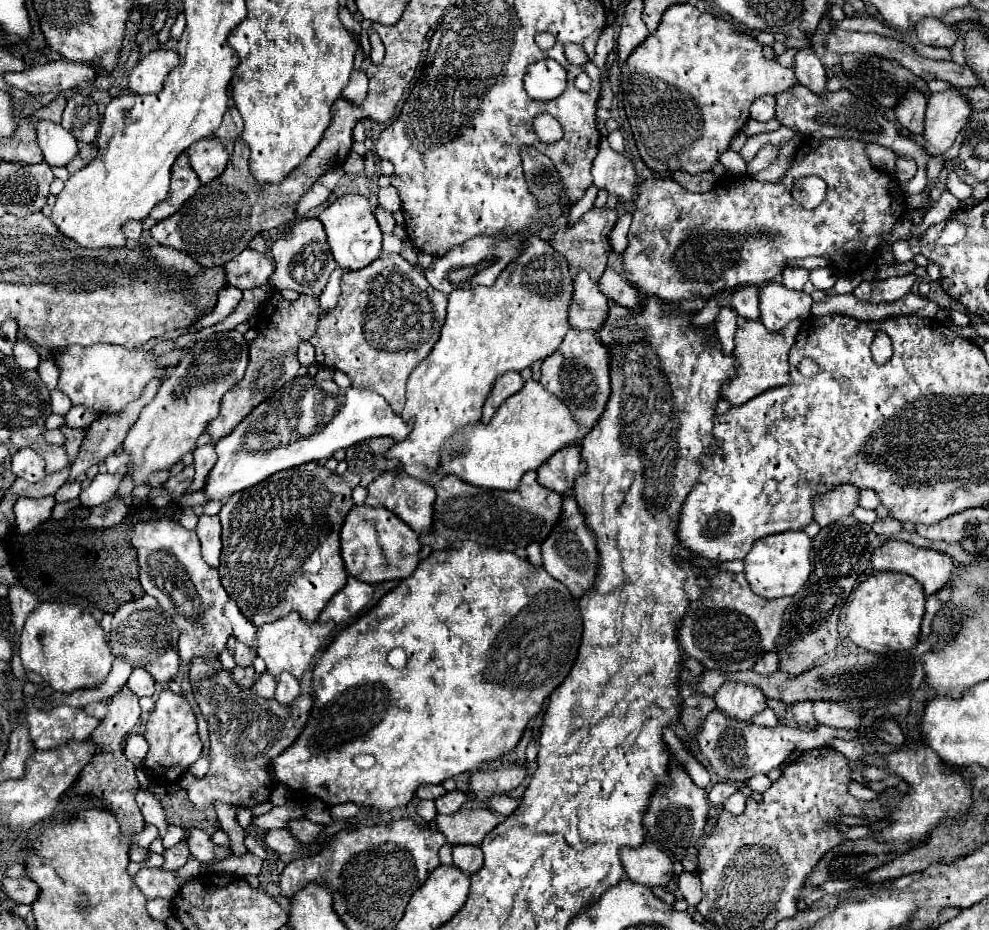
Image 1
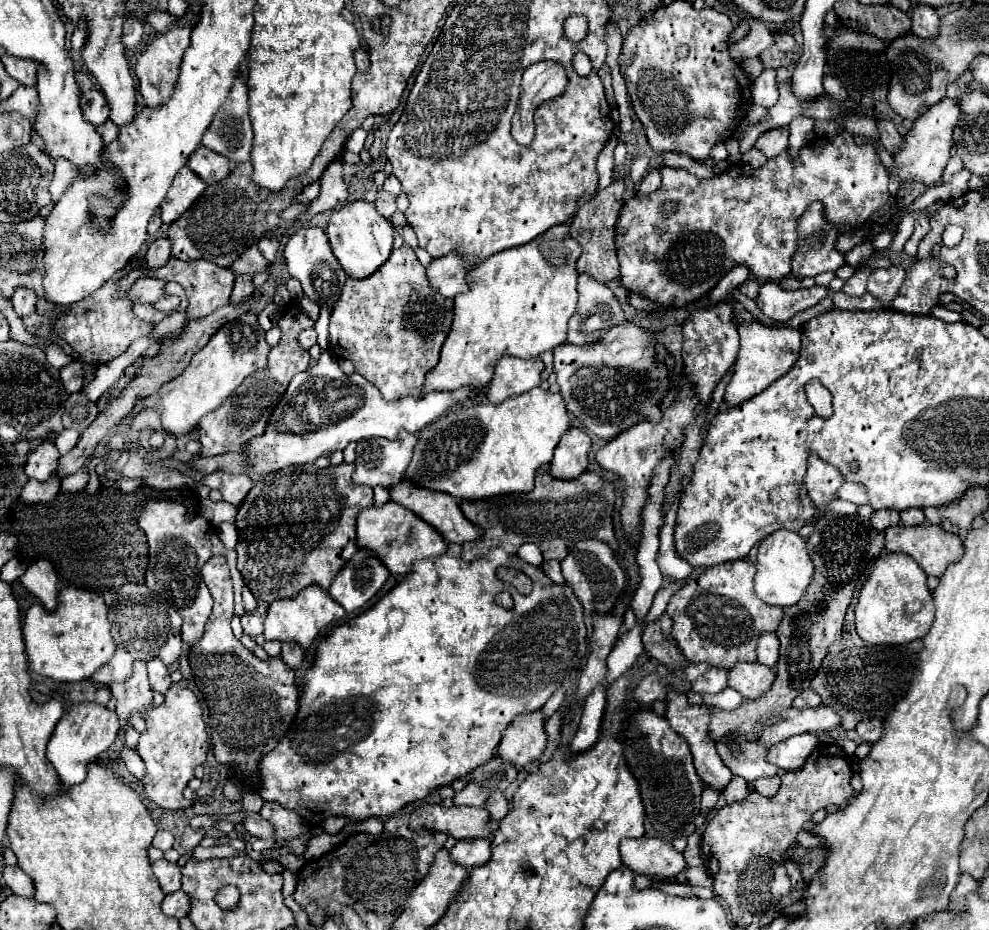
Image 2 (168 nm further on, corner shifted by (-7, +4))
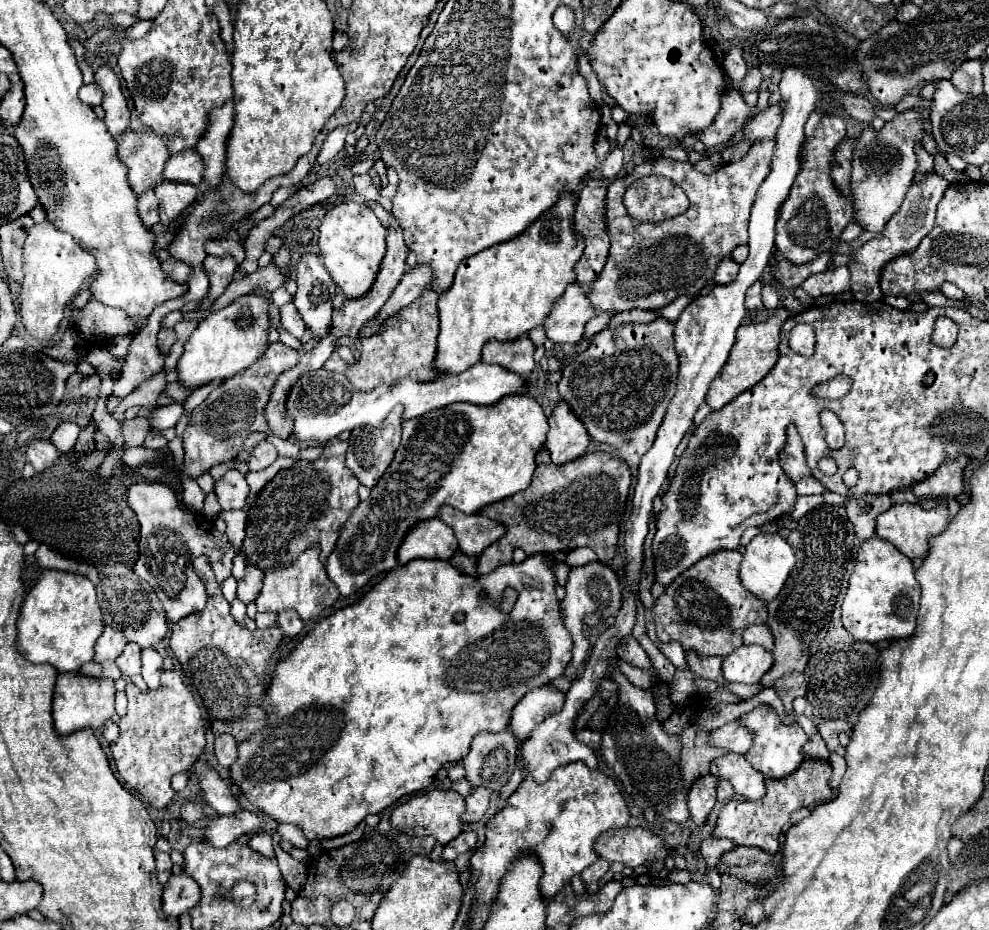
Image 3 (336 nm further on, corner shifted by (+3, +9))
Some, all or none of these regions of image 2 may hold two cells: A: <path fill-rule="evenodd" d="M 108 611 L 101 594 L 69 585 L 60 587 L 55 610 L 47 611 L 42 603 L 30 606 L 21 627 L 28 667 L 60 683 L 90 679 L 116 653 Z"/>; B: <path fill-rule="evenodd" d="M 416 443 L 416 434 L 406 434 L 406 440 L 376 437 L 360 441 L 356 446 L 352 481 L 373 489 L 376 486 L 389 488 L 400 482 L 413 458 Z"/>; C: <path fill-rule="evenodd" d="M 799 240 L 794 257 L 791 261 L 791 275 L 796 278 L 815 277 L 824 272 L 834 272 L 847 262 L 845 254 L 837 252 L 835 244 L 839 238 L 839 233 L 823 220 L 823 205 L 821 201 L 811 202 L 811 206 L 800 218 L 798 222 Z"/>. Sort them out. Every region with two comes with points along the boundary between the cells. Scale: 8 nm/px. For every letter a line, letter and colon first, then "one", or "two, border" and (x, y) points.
A: one
B: one
C: one

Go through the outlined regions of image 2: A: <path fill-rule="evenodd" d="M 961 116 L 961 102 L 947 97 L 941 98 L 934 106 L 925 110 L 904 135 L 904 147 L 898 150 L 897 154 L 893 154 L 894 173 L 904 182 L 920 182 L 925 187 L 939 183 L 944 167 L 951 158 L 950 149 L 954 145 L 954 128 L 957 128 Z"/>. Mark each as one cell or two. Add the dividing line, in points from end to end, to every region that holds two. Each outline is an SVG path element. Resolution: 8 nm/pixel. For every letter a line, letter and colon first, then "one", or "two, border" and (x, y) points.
A: one

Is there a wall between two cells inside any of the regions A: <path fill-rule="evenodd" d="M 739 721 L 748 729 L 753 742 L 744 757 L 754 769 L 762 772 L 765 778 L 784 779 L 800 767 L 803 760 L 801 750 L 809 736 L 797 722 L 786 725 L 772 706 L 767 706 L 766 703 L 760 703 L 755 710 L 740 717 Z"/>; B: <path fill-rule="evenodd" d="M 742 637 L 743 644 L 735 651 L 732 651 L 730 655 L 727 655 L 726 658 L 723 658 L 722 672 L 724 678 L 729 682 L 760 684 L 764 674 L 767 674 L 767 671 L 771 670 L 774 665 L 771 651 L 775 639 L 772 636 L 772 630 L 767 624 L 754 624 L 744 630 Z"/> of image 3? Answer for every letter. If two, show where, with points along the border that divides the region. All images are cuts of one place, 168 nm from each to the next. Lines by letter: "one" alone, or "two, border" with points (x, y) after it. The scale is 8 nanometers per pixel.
A: one
B: two, border (743, 644), (760, 644), (770, 651)

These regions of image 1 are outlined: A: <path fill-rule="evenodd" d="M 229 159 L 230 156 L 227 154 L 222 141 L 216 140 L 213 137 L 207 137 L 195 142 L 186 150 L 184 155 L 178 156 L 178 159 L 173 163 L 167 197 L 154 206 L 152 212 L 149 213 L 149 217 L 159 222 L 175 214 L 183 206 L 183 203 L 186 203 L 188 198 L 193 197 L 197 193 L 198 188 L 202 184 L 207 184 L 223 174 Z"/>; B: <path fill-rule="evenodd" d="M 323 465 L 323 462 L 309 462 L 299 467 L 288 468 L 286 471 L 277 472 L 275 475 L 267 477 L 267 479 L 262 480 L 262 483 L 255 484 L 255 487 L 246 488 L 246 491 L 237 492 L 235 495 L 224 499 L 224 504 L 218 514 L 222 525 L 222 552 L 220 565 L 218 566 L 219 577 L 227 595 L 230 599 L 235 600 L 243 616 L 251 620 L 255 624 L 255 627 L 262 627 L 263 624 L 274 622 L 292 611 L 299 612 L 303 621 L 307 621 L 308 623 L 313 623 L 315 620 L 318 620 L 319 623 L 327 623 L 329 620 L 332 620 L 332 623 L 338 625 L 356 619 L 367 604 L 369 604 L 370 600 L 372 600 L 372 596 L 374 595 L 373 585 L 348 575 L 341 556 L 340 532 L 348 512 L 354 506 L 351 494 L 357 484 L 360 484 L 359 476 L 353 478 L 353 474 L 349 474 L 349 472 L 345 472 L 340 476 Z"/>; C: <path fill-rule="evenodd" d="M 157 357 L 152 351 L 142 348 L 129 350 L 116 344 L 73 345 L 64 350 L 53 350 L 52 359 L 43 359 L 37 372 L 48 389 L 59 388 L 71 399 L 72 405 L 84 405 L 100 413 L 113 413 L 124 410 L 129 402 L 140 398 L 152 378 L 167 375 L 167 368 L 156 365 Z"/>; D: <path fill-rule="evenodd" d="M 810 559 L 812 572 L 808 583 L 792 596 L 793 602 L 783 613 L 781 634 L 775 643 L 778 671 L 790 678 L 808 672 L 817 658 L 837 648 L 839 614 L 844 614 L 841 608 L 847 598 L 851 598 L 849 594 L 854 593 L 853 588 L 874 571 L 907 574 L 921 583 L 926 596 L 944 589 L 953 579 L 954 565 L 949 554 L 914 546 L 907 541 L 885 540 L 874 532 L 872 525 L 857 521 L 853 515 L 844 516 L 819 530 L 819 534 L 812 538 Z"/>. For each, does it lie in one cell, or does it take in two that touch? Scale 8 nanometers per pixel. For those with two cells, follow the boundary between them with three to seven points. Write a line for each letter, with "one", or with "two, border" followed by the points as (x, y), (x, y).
A: two, border (185, 153), (188, 164), (201, 185)
B: two, border (348, 575), (342, 588), (320, 610), (318, 619)
C: two, border (52, 358), (59, 371), (57, 387)
D: two, border (885, 540), (871, 554), (870, 562), (874, 570)

